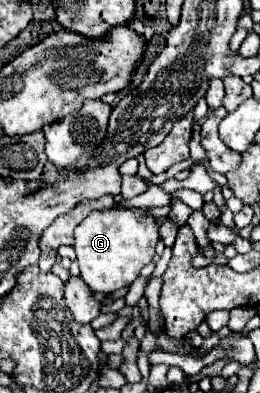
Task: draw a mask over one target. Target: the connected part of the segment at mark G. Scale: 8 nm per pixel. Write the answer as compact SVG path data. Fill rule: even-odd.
M114 205L110 209L92 211L84 223L74 229L74 249L80 263L80 277L92 291L114 293L120 287L132 285L140 269L154 257L154 247L160 239L158 223L146 209Z

